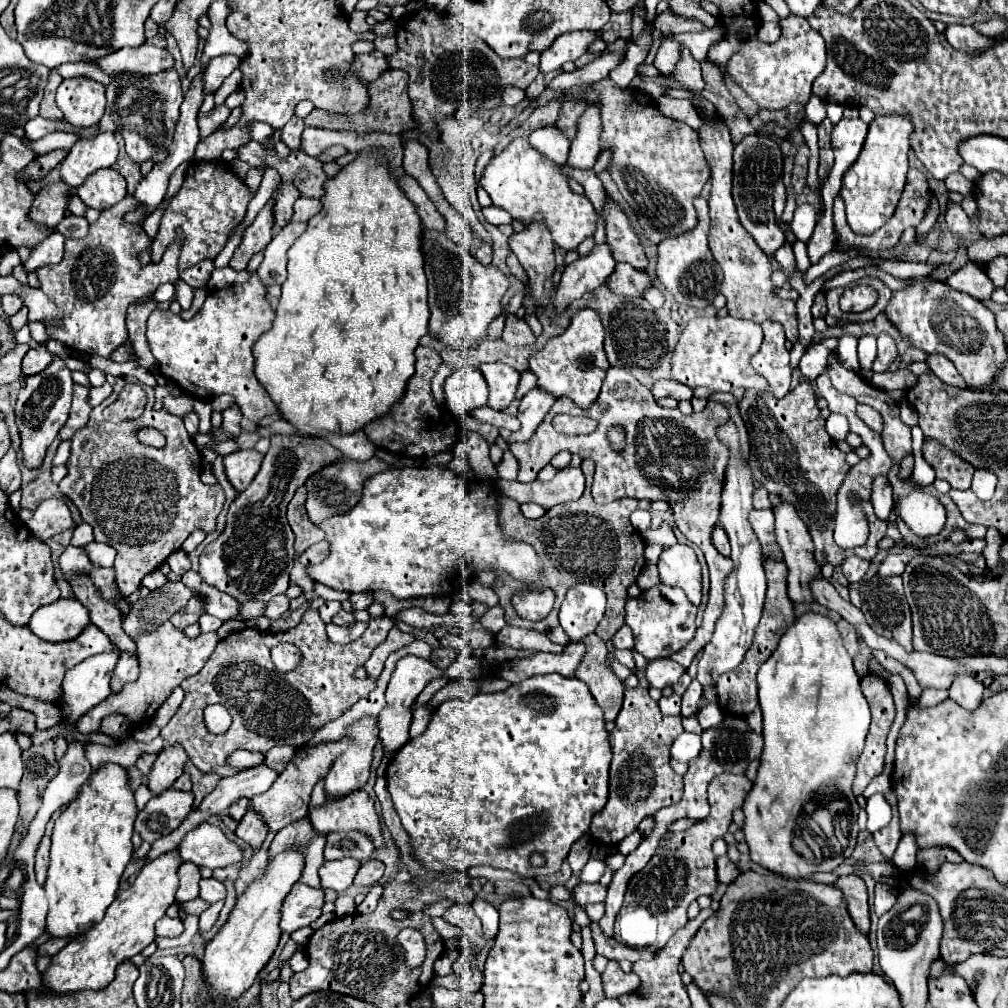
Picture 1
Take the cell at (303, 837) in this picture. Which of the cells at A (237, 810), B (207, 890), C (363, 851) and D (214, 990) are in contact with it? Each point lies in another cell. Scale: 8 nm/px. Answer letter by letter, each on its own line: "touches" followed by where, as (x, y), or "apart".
A: apart
B: apart
C: touches (324, 847)
D: touches (300, 850)

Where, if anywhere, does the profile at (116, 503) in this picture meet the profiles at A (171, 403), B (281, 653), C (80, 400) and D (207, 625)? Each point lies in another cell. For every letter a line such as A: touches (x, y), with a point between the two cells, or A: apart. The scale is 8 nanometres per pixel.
A: touches (172, 413)
B: apart
C: touches (82, 425)
D: apart

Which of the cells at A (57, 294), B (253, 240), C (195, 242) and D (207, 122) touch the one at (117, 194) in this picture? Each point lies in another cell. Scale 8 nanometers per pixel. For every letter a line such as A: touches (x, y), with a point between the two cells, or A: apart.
A: touches (116, 203)
B: apart
C: apart
D: apart

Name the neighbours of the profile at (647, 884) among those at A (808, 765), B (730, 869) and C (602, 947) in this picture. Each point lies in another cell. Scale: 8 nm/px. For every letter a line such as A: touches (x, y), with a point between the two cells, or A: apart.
A: touches (745, 794)
B: touches (715, 870)
C: touches (630, 947)

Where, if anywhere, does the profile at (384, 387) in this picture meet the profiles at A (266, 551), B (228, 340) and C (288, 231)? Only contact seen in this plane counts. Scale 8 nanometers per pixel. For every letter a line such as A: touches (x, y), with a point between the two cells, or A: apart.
A: touches (310, 437)
B: touches (253, 365)
C: touches (287, 252)

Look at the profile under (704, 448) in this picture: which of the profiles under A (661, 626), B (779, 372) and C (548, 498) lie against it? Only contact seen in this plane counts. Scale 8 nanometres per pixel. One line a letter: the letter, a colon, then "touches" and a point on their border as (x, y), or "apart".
A: touches (685, 644)
B: apart
C: touches (526, 482)

